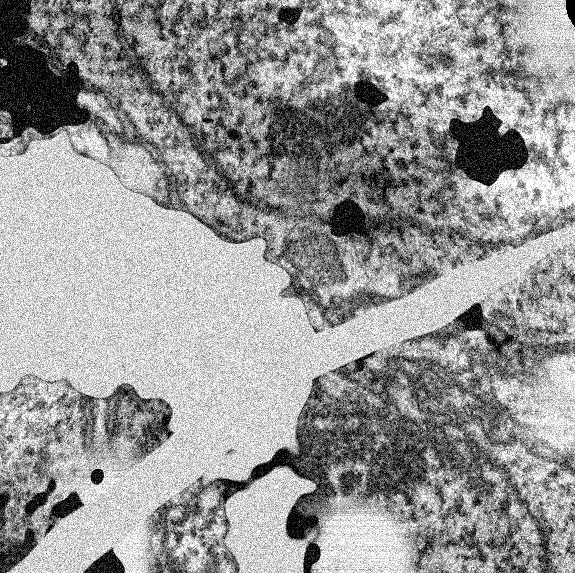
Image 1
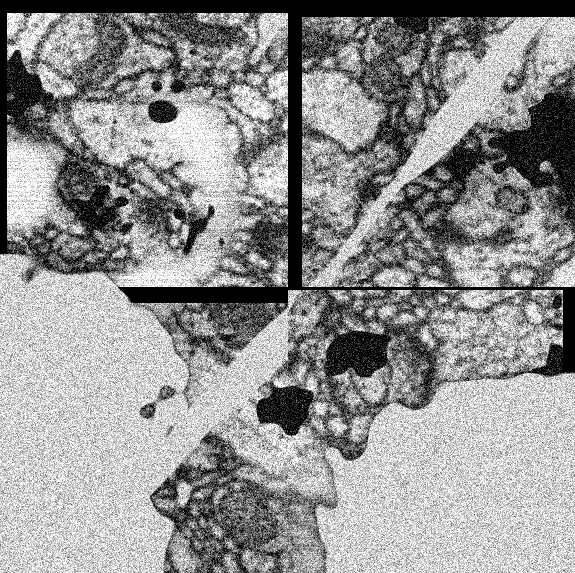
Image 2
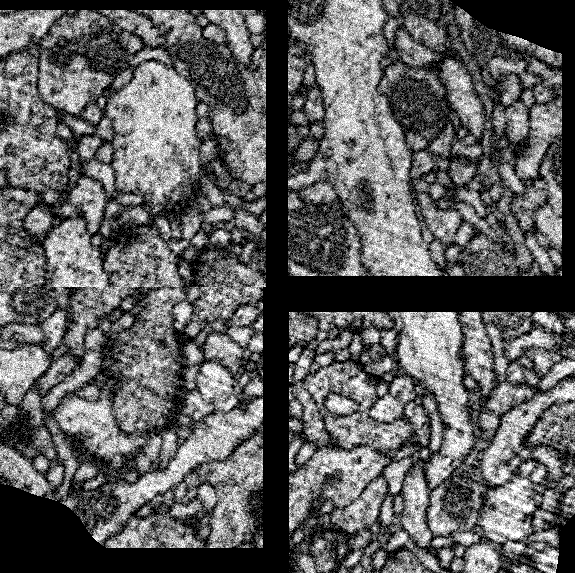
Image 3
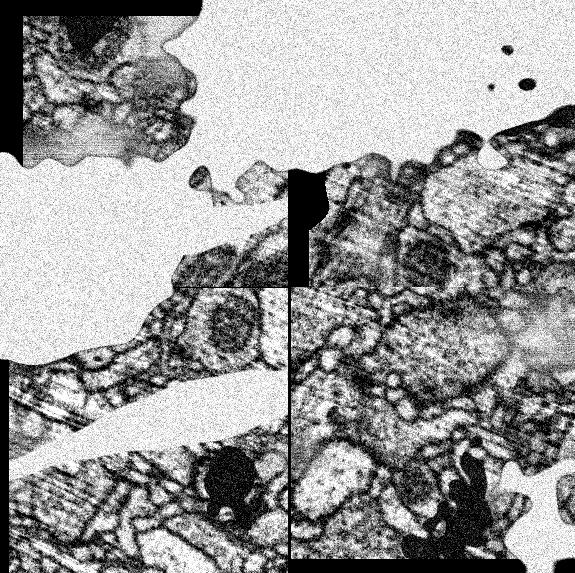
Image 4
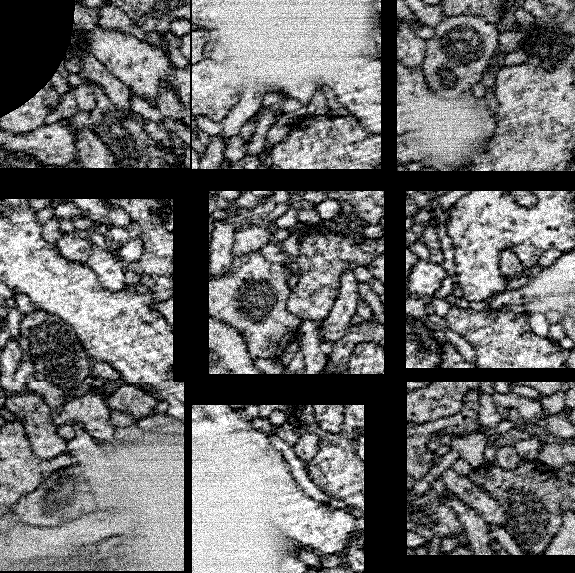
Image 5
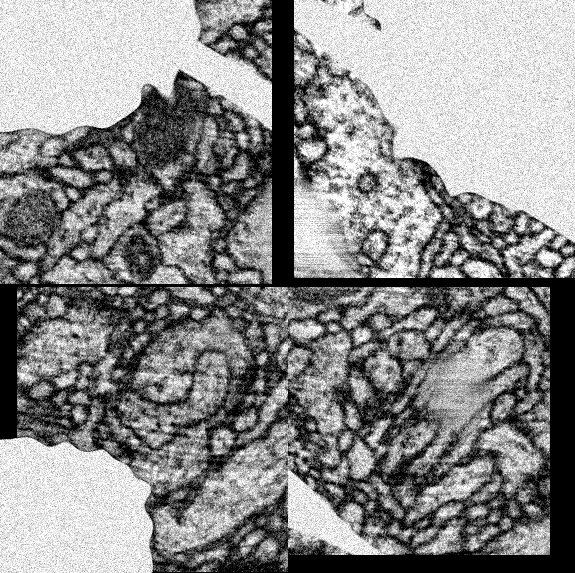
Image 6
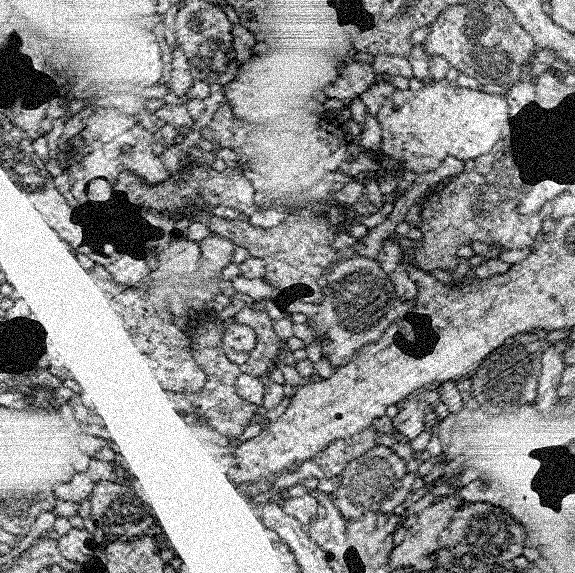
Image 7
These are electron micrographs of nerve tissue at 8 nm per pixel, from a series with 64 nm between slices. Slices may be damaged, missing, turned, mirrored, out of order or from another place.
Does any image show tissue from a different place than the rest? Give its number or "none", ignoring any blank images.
1

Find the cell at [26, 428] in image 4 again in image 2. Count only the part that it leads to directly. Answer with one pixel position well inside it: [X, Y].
[336, 425]

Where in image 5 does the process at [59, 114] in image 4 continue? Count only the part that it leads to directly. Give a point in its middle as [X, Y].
[29, 410]

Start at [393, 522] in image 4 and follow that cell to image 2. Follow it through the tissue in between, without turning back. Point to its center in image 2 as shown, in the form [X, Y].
[349, 55]

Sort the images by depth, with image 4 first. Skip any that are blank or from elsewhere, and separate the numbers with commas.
4, 3, 7, 2, 5, 6

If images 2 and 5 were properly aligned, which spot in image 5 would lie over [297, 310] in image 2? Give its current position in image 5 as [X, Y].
[314, 291]

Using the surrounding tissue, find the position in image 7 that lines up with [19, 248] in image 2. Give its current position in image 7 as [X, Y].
[571, 234]

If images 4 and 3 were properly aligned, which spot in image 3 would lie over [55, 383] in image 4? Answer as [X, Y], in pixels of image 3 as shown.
[431, 424]

